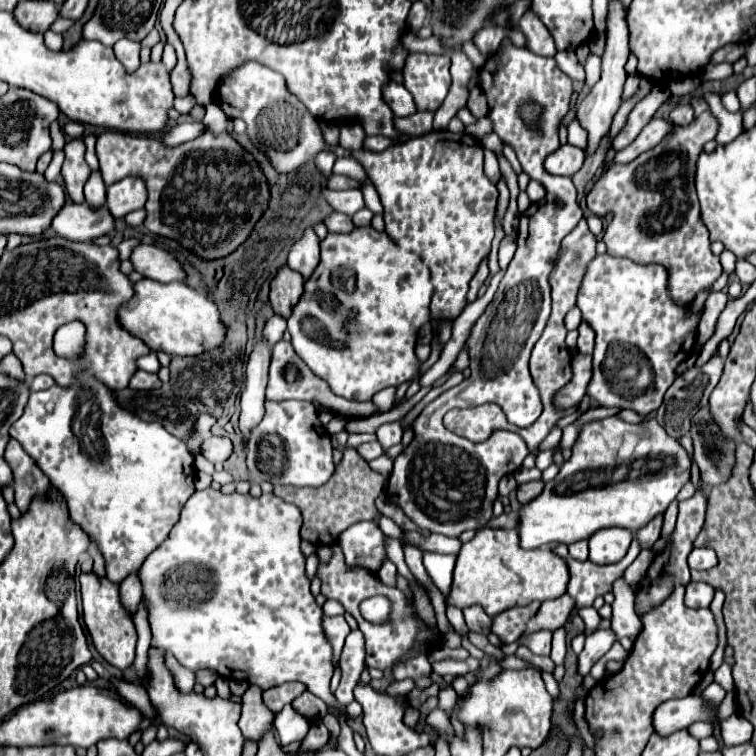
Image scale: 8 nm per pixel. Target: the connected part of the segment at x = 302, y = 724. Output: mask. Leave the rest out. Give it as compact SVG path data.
M285 705L281 713L275 715L275 733L281 745L289 745L293 741L305 739L309 733L309 719L299 715L291 705Z

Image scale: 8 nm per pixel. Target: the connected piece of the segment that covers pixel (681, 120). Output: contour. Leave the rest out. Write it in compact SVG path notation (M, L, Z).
M681 105L681 107L671 109L671 121L673 125L689 125L693 121L693 107Z

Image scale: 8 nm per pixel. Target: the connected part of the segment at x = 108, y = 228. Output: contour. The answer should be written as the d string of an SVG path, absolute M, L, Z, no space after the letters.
M69 201L53 219L53 231L69 241L91 241L115 231L115 217L107 203L95 209L87 203L77 205Z

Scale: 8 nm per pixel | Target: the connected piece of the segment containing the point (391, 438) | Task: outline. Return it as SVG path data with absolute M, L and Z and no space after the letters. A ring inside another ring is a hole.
M393 421L393 423L383 423L379 429L377 429L377 439L379 443L389 449L391 445L397 445L401 441L401 435L403 435L403 429L401 429L401 421Z

